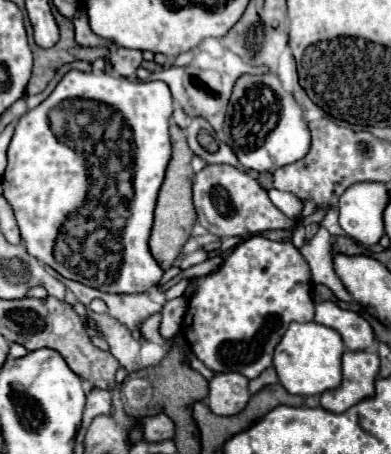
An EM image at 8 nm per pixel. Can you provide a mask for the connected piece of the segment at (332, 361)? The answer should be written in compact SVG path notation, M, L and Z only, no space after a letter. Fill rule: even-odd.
M292 322L282 342L274 350L274 368L278 372L280 384L290 394L314 396L326 390L334 390L342 382L342 354L346 352L342 336L318 322Z

